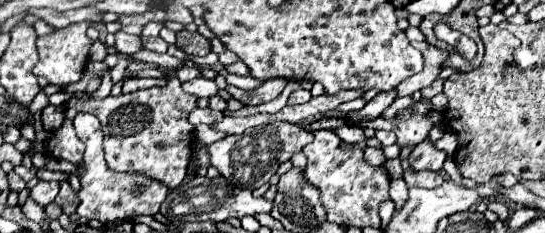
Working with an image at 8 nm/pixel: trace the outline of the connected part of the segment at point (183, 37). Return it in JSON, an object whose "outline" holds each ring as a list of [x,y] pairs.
{"outline":[[[183,29],[183,31],[177,33],[177,45],[179,45],[179,49],[183,49],[189,55],[207,55],[211,51],[209,39],[205,39],[197,31],[191,33],[187,29]]]}

